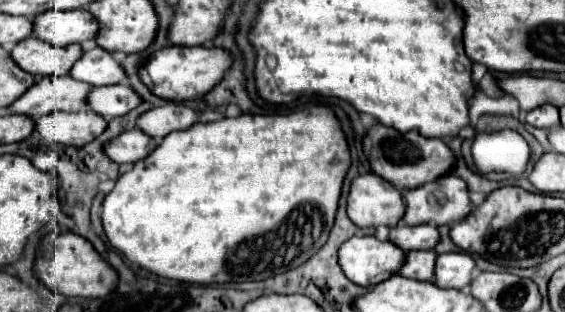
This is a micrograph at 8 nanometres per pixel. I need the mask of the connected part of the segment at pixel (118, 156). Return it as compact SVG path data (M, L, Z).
M140 129L124 131L118 137L110 139L104 147L106 155L114 163L136 163L142 157L150 155L156 147L156 141L148 135L144 135Z

